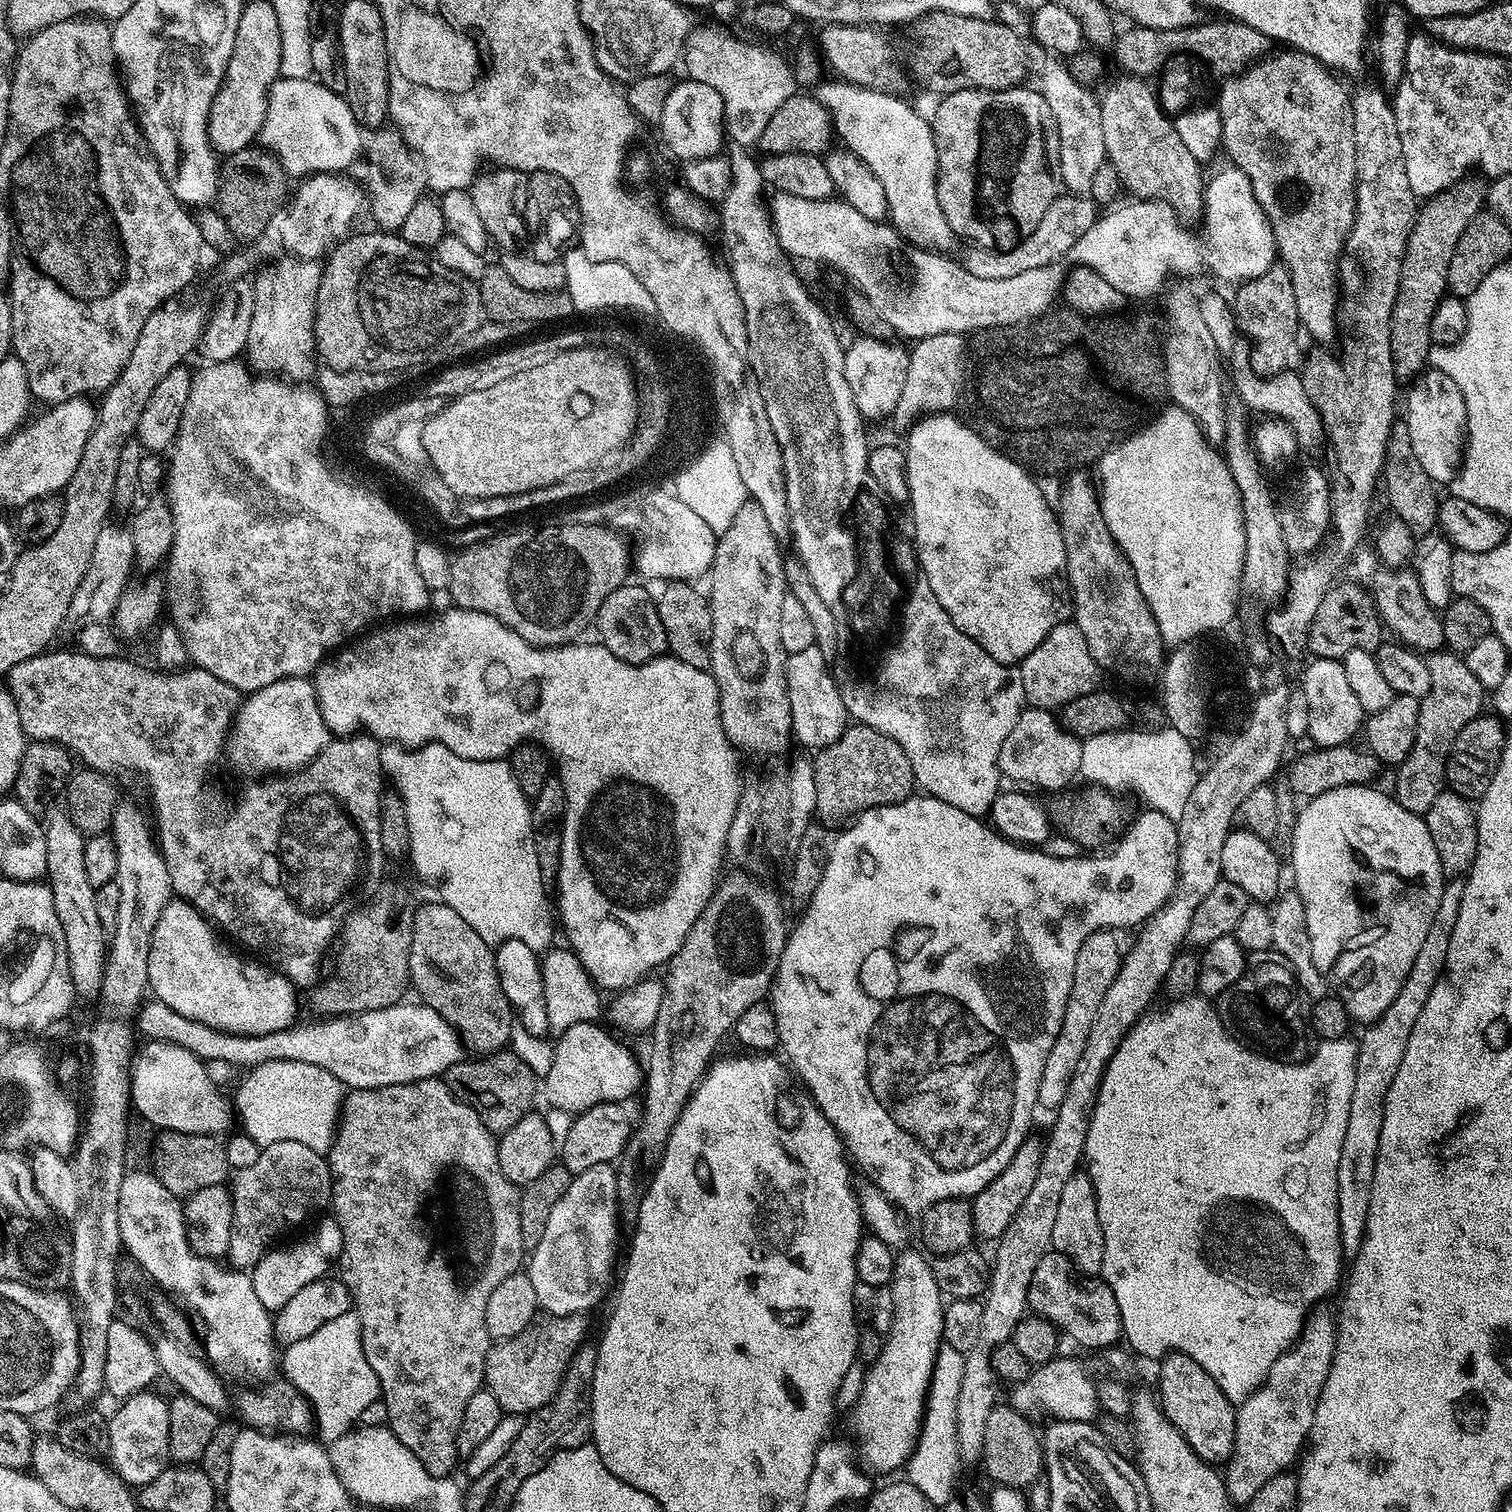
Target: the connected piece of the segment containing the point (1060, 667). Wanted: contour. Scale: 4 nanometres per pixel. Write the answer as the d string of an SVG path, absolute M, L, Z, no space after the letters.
M1074 622L1053 624L1050 634L1046 634L1044 641L1030 650L1030 654L1020 661L1018 667L1022 674L1025 701L1033 708L1049 710L1063 709L1074 698L1097 691L1099 684L1096 683L1102 675L1102 669L1092 656L1082 630L1078 630Z

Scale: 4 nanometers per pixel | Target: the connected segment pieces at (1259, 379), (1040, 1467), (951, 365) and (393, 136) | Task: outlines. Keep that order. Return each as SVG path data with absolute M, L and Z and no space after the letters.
M1236 346L1230 353L1230 359L1232 359L1232 376L1230 372L1230 378L1236 382L1236 388L1240 391L1240 396L1253 408L1256 412L1262 412L1260 414L1271 414L1273 417L1281 417L1283 420L1288 421L1289 425L1296 432L1296 437L1301 445L1312 444L1316 439L1321 439L1322 436L1322 423L1320 409L1316 408L1312 404L1311 398L1308 397L1307 390L1303 388L1303 382L1301 377L1296 372L1285 371L1283 374L1277 374L1271 378L1265 378L1259 375L1252 369L1252 357L1247 347Z
M997 1403L986 1418L986 1438L982 1465L997 1485L1006 1488L1031 1489L1044 1472L1044 1446L1041 1433L1031 1424L1029 1417L1007 1403Z
M942 333L915 341L909 351L906 383L902 386L890 422L902 432L907 431L921 416L945 411L945 405L952 402L960 384L960 357L964 346L958 342L957 335Z
M395 126L375 129L367 137L366 144L369 149L376 148L372 181L366 184L370 193L370 212L372 208L372 216L376 219L375 227L380 230L398 230L402 222L406 222L406 214L410 214L414 202L425 195L424 166L419 156L404 143L402 134Z

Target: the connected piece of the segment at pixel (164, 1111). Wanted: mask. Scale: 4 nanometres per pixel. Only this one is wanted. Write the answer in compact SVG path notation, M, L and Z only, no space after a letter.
M148 1040L135 1049L131 1067L128 1069L131 1107L148 1124L164 1132L186 1134L227 1133L234 1122L234 1112L224 1101L211 1078L204 1073L205 1061L190 1050L166 1040Z

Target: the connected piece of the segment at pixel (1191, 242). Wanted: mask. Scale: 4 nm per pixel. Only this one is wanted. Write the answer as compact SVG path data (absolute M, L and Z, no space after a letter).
M1236 165L1226 166L1213 177L1210 176L1205 183L1204 210L1200 218L1203 226L1199 234L1192 230L1187 231L1181 217L1164 200L1117 198L1109 201L1105 207L1106 212L1103 211L1085 229L1085 240L1076 248L1082 255L1081 263L1096 273L1114 278L1117 290L1131 299L1152 295L1169 274L1194 274L1200 268L1211 271L1226 282L1234 282L1233 284L1241 284L1245 280L1260 277L1275 265L1278 256L1275 227L1269 213L1258 202L1249 176Z

